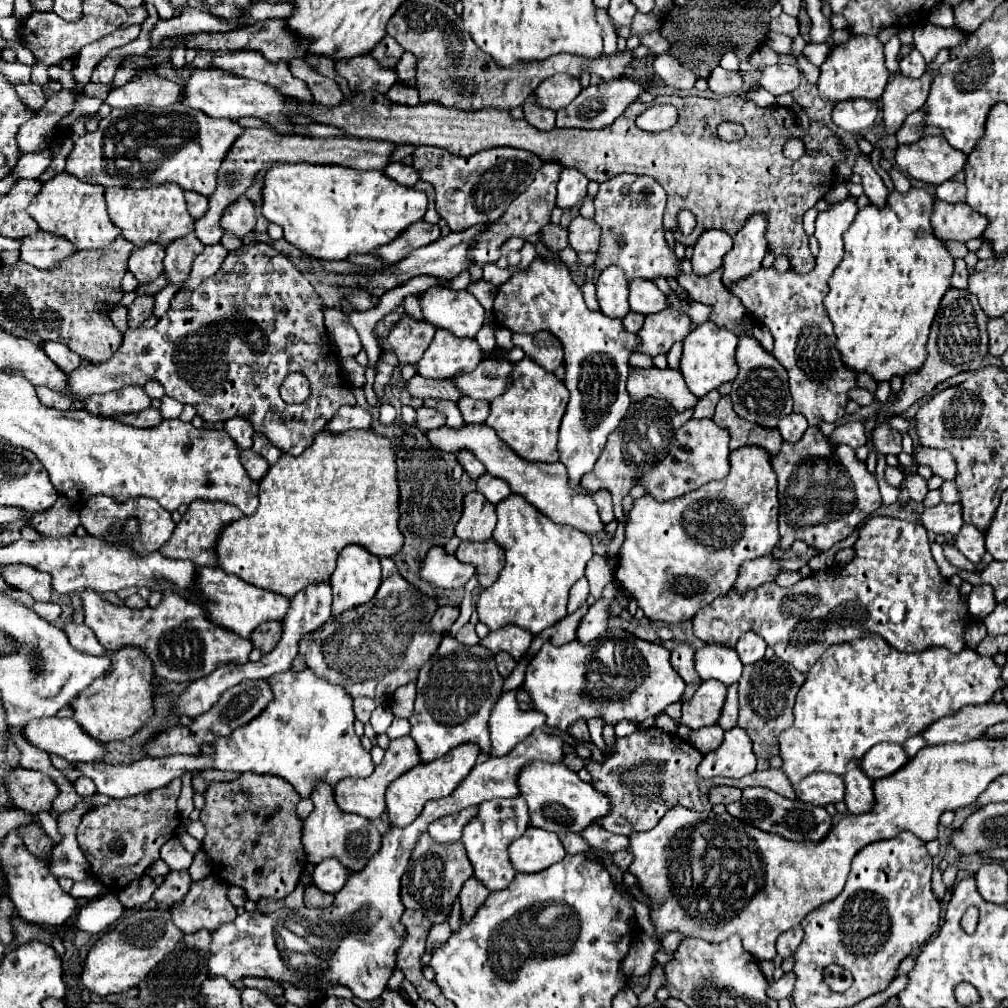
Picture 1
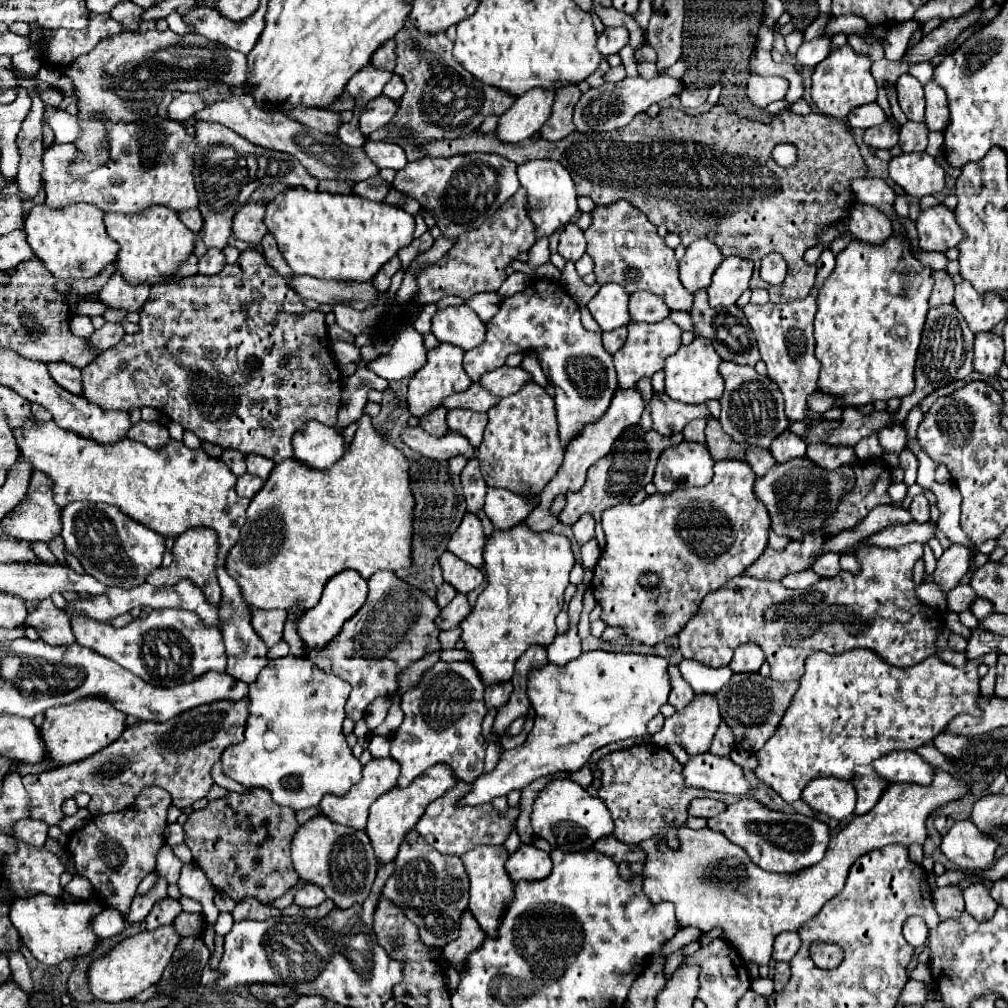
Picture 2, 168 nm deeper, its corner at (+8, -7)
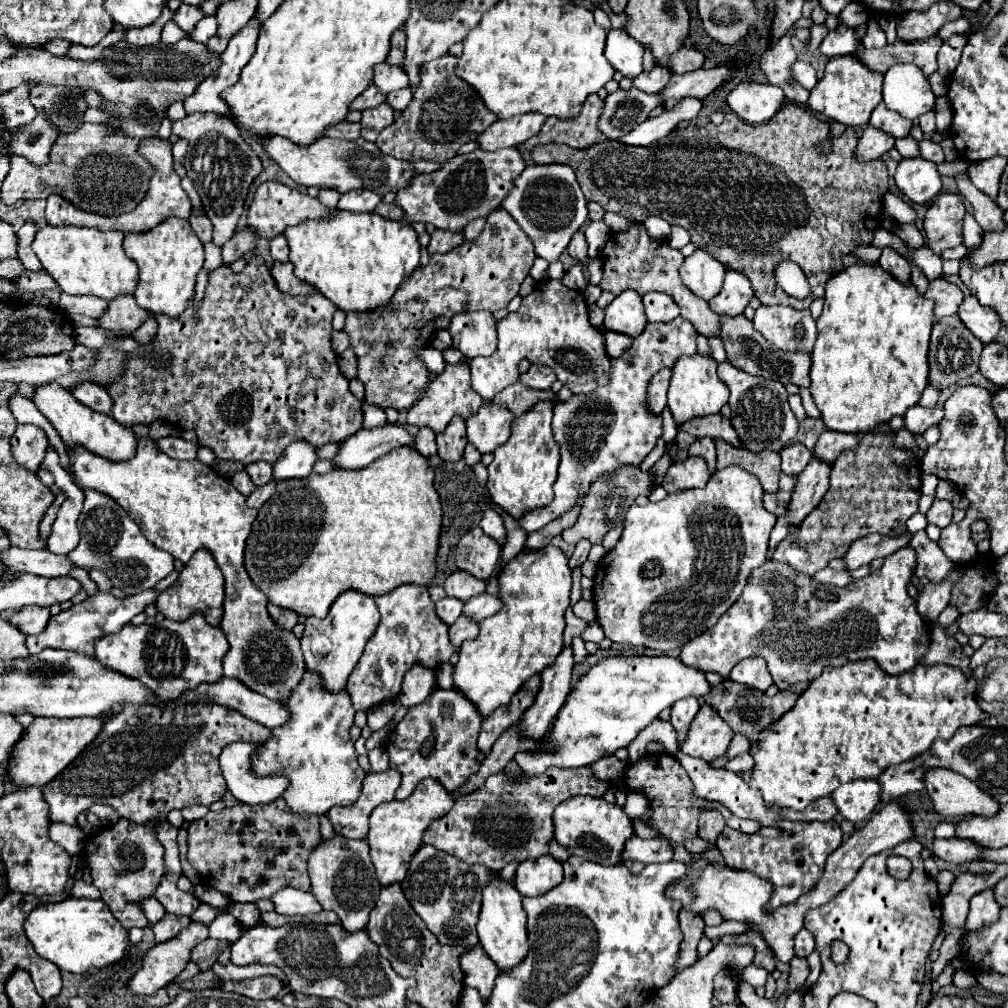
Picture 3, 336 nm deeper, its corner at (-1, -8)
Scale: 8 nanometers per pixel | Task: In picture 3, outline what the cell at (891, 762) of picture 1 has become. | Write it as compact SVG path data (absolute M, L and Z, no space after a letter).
M928 768L924 772L924 784L934 808L942 816L992 816L1000 808L1000 804L974 782L946 768Z

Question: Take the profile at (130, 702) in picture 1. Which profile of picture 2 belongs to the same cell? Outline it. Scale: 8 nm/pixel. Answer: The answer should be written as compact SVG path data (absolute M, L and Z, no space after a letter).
M83 699L73 705L51 707L45 711L45 721L39 727L49 751L49 759L45 763L49 763L51 767L61 767L85 759L87 755L93 755L95 751L113 743L125 727L125 715L113 709L111 703L105 703L103 699Z

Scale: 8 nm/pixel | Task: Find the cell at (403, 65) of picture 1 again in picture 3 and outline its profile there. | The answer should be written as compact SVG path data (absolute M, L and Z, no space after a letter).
M404 88L404 90L398 90L398 92L388 94L388 100L386 102L390 102L390 106L394 110L400 110L402 112L412 102L412 88Z

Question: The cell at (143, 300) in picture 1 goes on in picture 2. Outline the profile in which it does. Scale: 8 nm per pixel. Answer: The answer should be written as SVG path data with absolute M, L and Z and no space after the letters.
M105 323L99 331L93 331L93 335L89 337L89 347L93 347L95 351L105 351L113 347L123 335L125 331L119 323Z

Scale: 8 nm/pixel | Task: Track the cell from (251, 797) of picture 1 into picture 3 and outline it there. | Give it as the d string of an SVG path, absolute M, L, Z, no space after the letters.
M278 798L270 804L236 804L226 806L220 812L208 812L204 818L194 820L188 828L188 860L198 870L202 884L226 894L232 902L256 902L260 898L272 898L280 888L292 886L298 890L310 890L310 878L306 872L306 860L310 850L320 842L318 818L302 818L294 814L288 804Z

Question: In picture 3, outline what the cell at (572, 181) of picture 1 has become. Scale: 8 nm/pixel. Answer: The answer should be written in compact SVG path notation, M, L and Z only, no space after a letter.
M566 164L526 166L526 170L518 176L518 180L514 182L514 188L510 190L510 196L504 200L502 206L530 236L530 240L536 246L536 254L548 262L558 260L560 252L568 246L572 236L588 220L586 198L580 190L574 170Z

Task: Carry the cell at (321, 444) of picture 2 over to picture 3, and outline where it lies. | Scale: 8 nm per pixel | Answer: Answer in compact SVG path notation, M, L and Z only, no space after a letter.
M296 440L286 448L286 452L282 452L282 460L278 458L278 464L274 464L274 480L306 478L314 472L316 462L316 446L306 440Z

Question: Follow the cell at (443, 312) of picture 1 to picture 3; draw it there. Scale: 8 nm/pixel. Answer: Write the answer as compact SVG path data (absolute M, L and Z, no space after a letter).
M462 312L450 320L448 332L452 346L458 348L466 360L476 356L490 356L496 348L496 320L492 312Z

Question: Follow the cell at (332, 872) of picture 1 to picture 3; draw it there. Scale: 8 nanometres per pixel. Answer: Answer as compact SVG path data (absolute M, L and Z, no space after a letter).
M282 888L270 900L274 902L278 914L294 916L294 914L316 914L316 912L322 912L322 906L314 898L312 892L302 892L302 890L294 890L294 888Z

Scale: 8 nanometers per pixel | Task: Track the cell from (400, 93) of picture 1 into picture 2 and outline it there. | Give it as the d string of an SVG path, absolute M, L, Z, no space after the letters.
M381 95L377 99L371 99L367 103L365 111L361 111L361 115L359 115L361 133L367 137L371 131L387 125L395 113L397 113L397 103L391 101L389 97Z

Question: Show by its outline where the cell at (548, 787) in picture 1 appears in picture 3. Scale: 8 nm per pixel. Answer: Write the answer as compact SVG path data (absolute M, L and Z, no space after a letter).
M572 796L560 802L554 810L552 822L554 838L560 846L564 846L566 850L578 850L578 856L598 864L618 864L622 842L626 842L634 834L632 820L620 806L594 796Z

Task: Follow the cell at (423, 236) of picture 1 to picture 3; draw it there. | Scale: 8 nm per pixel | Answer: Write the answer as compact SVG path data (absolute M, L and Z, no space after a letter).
M436 230L432 234L432 240L428 244L428 254L436 254L436 252L450 252L452 248L456 248L458 244L462 244L462 232L442 232L442 230Z

